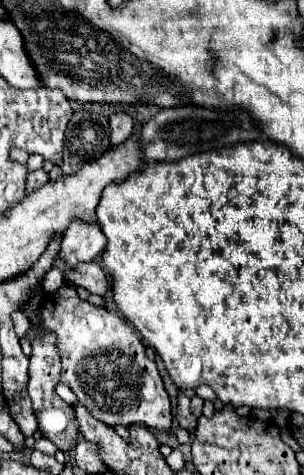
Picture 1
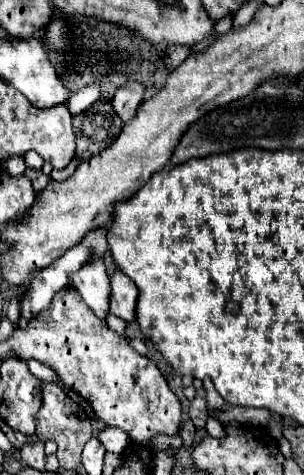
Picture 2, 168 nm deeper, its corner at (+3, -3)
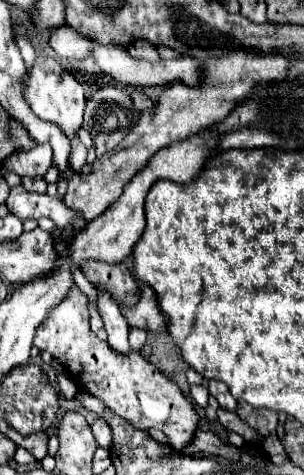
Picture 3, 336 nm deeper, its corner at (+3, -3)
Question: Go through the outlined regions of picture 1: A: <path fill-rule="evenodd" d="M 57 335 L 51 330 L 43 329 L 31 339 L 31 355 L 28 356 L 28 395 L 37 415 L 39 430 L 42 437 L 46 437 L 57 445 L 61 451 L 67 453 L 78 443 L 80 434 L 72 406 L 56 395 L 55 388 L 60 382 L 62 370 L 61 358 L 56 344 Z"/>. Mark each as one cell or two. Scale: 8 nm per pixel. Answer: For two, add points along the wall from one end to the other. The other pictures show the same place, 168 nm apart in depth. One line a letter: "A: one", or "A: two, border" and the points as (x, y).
A: one

